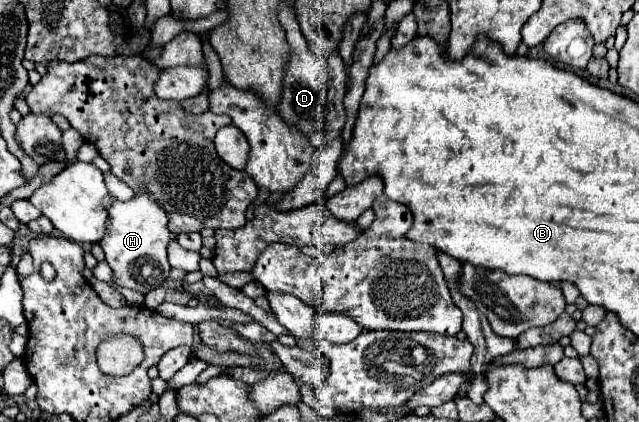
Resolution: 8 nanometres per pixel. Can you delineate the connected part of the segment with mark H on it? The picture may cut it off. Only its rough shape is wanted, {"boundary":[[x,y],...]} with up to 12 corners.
{"boundary":[[151,194],[109,206],[99,246],[113,282],[147,294],[173,234]]}

